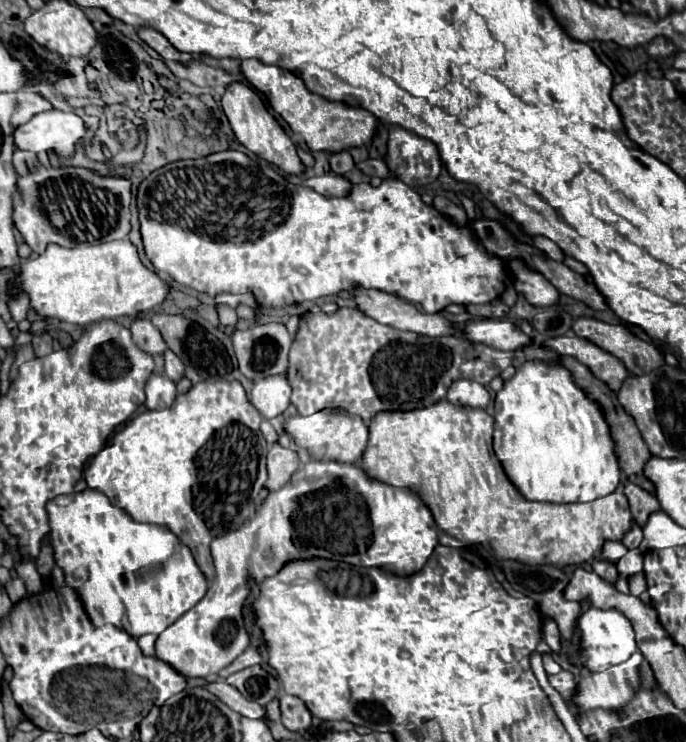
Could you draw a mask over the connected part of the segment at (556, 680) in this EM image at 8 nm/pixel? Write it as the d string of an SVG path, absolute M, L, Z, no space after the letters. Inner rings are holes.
M561 670L557 676L551 676L549 682L563 696L567 708L571 710L571 694L575 694L575 682L577 682L575 676L569 670Z

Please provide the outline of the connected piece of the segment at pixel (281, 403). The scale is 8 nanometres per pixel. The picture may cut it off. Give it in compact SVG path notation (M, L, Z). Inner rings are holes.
M271 376L255 382L251 404L265 420L271 420L287 410L287 406L291 404L289 396L291 396L291 386L287 382L287 376Z

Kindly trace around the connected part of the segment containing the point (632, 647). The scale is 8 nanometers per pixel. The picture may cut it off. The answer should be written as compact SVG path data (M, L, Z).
M591 608L579 616L577 630L581 632L581 648L579 648L579 658L575 662L579 666L587 666L593 672L601 672L607 670L609 666L625 662L637 650L633 626L619 610Z

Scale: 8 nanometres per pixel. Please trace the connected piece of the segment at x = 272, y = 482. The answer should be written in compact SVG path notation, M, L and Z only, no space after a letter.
M273 444L273 448L267 454L267 470L269 470L269 480L267 480L267 488L269 490L277 490L283 484L287 484L287 480L291 478L291 474L299 468L299 458L293 450L283 448L281 444Z

